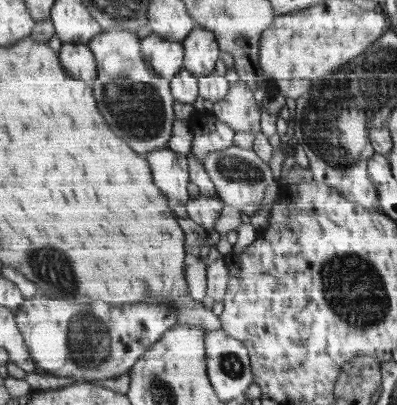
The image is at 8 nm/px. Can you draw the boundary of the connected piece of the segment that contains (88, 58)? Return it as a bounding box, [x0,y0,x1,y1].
[60,43,99,86]

